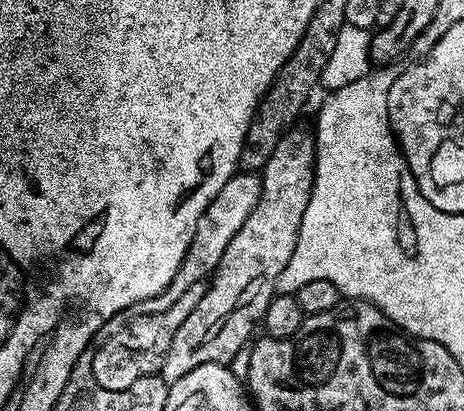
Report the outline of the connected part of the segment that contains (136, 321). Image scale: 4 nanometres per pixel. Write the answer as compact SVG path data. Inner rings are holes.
M208 281L194 283L174 307L157 313L142 313L125 320L124 326L117 333L107 334L100 346L92 349L92 374L94 379L106 391L122 391L129 389L138 379L155 377L159 374L162 363L166 363L166 355L170 351L170 343L174 343L174 335L178 335L178 327L188 318L190 311L198 307L198 299L206 295Z

